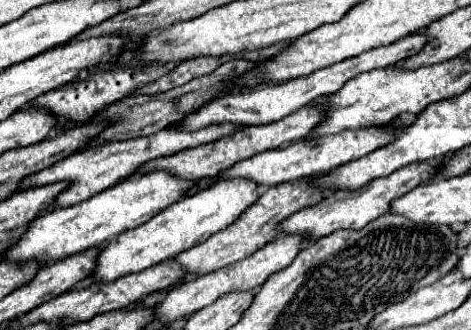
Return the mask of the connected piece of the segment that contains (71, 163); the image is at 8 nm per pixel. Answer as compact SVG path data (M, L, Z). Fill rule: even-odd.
M211 125L205 127L201 131L189 133L189 131L171 131L171 129L163 129L155 135L147 135L147 137L137 137L137 139L127 139L127 141L119 141L119 143L107 143L107 147L95 147L95 151L77 151L61 161L57 161L55 165L35 173L35 175L27 175L23 179L23 183L19 183L19 189L29 189L29 187L41 187L47 183L59 183L65 181L69 183L53 201L53 207L71 207L75 203L81 203L89 197L93 197L95 193L103 191L105 187L113 187L115 183L123 181L125 177L129 177L137 167L141 167L143 163L157 159L157 157L165 157L165 155L173 155L177 151L183 149L191 149L203 143L211 143L223 135L229 135L231 131L239 129L239 125Z

